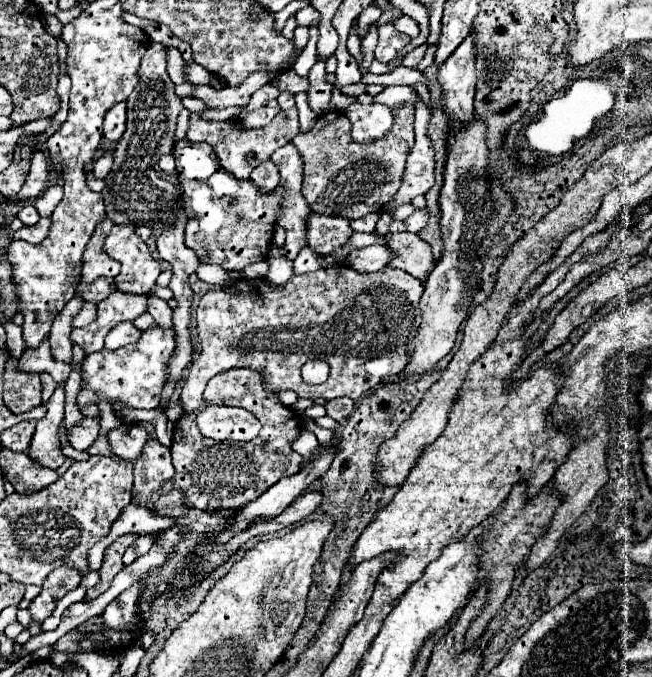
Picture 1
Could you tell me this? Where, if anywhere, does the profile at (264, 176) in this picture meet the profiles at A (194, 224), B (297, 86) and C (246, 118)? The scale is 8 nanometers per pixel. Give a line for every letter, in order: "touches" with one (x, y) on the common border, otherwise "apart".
A: touches (259, 188)
B: apart
C: apart

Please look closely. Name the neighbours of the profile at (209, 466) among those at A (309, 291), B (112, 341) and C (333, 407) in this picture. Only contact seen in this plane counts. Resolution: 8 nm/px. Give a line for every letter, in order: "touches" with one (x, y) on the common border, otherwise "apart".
A: touches (228, 404)
B: apart
C: apart

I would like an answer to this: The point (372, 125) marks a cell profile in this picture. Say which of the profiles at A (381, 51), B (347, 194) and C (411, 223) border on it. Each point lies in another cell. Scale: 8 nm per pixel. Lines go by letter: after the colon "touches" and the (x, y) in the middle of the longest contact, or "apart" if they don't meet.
A: apart
B: touches (368, 141)
C: apart

